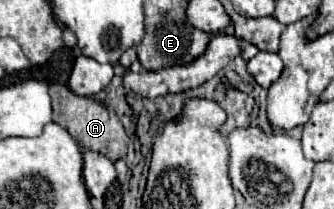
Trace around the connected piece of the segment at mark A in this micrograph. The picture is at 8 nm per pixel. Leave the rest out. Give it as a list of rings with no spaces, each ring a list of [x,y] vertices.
[[[52,83],[50,87],[50,97],[52,97],[52,111],[54,111],[54,123],[62,125],[68,129],[68,133],[84,147],[92,151],[104,153],[108,159],[116,161],[120,157],[126,157],[126,145],[128,145],[128,135],[122,127],[122,121],[114,111],[108,111],[102,103],[90,99],[90,97],[80,97],[72,93],[66,85]]]

